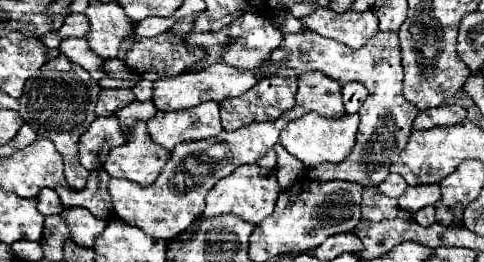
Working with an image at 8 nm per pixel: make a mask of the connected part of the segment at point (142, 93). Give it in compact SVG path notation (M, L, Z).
M140 80L134 88L132 88L132 92L136 94L136 100L150 100L152 98L152 82L150 80Z

